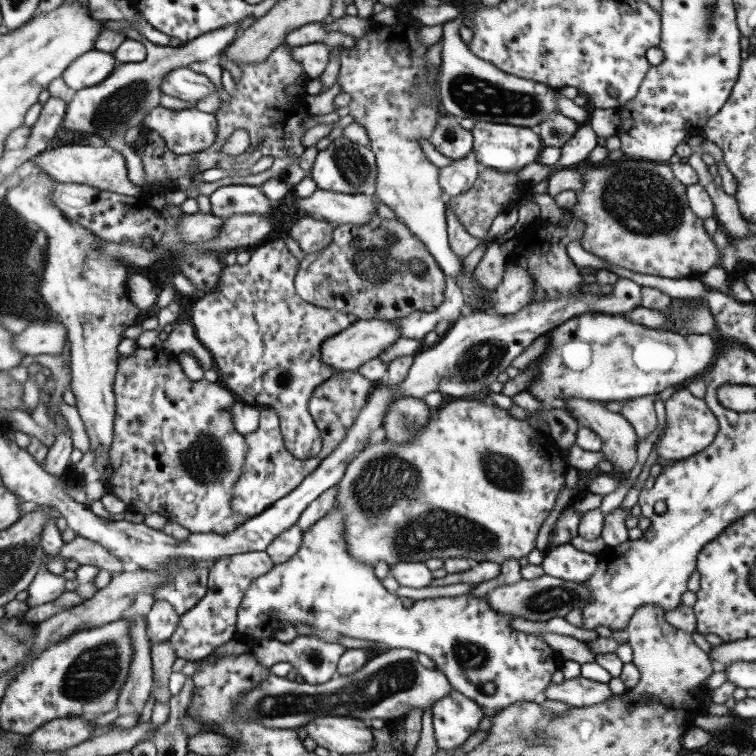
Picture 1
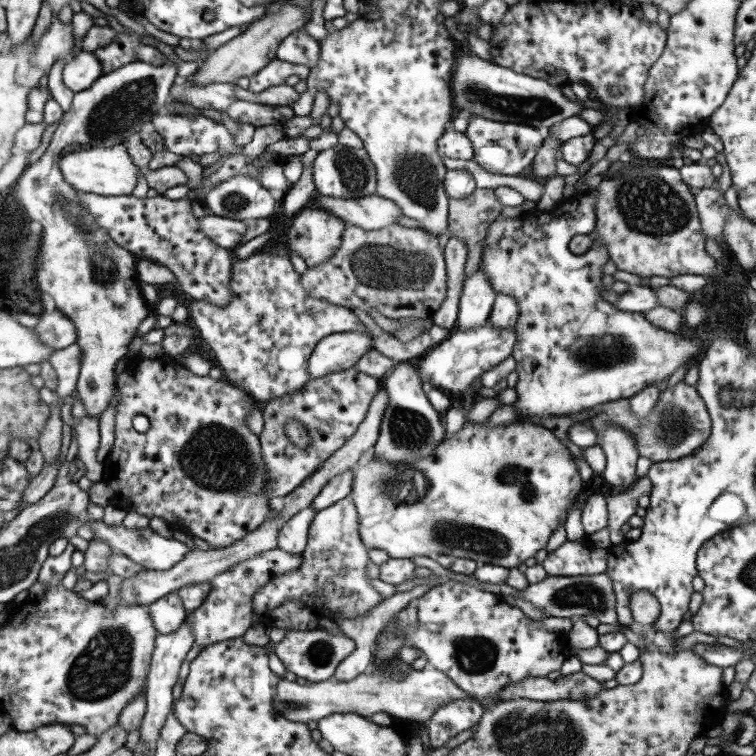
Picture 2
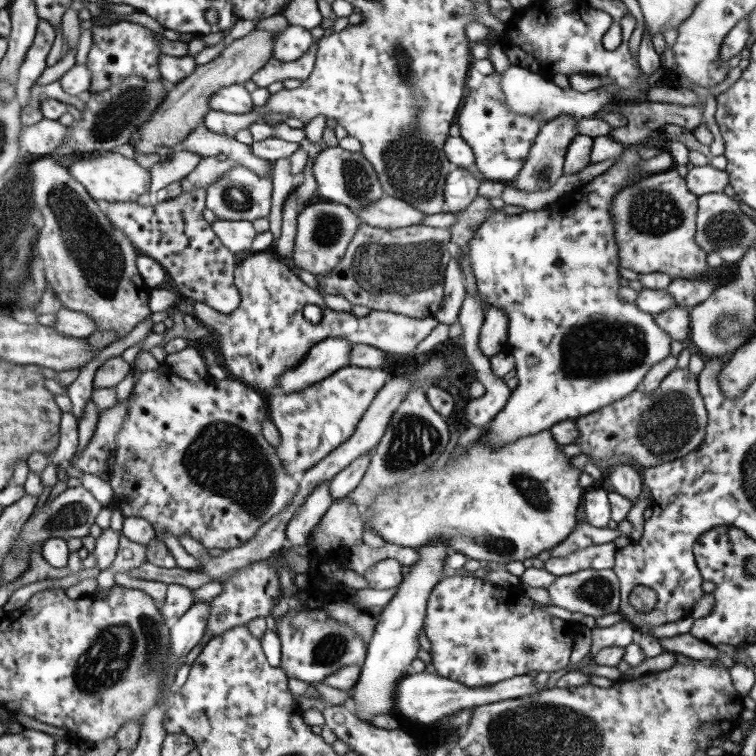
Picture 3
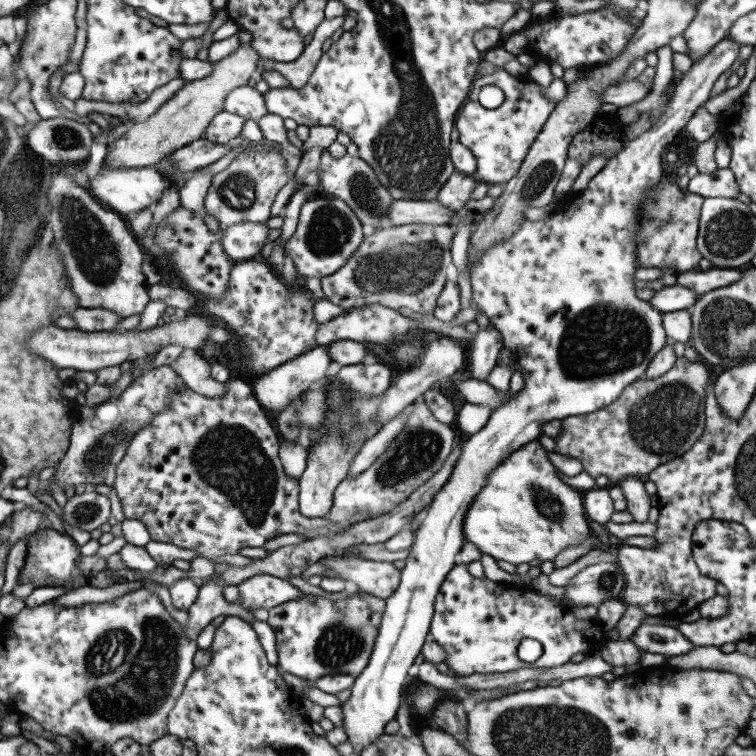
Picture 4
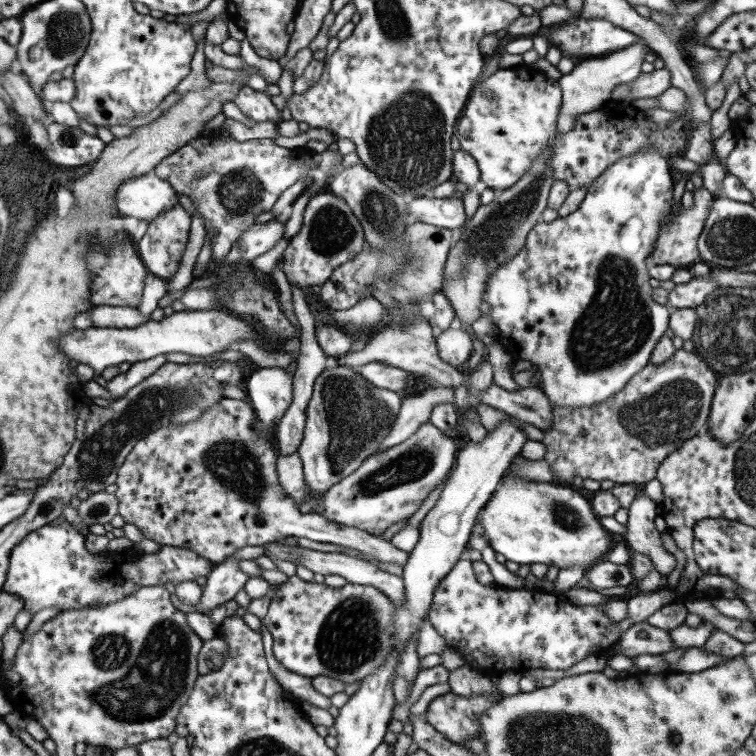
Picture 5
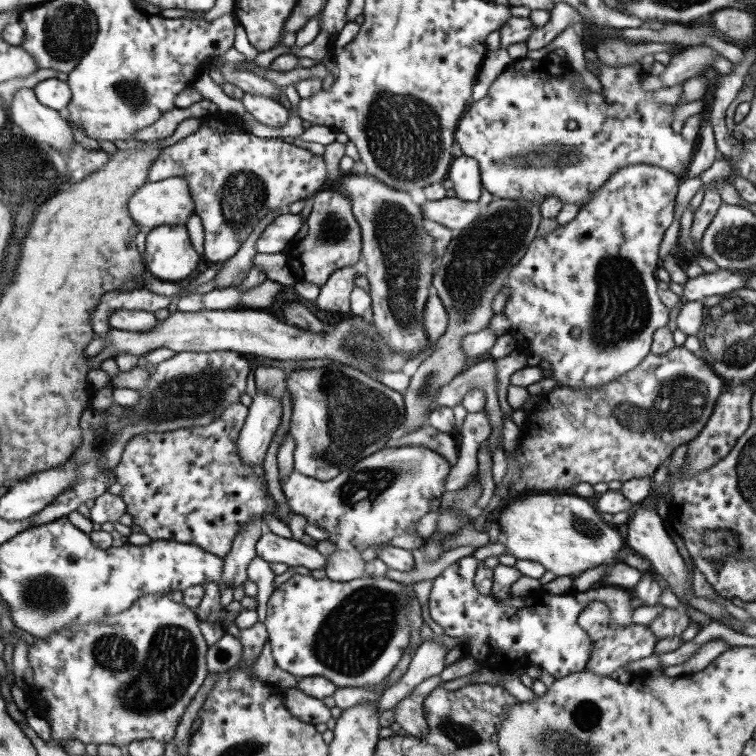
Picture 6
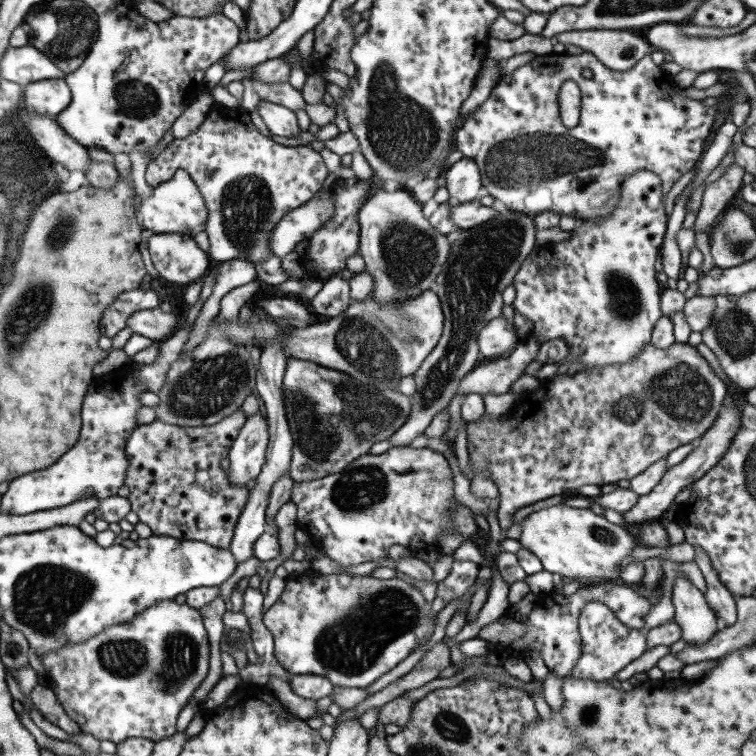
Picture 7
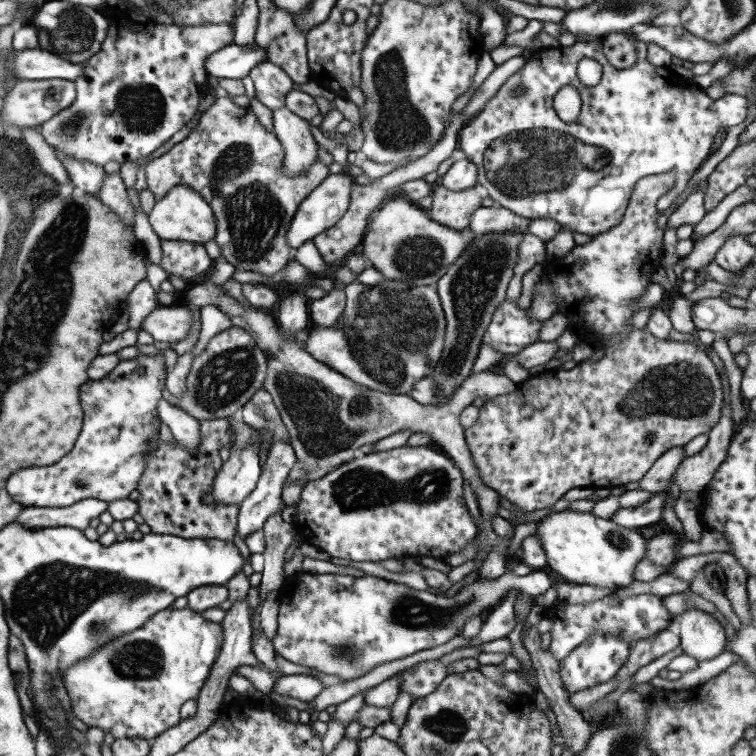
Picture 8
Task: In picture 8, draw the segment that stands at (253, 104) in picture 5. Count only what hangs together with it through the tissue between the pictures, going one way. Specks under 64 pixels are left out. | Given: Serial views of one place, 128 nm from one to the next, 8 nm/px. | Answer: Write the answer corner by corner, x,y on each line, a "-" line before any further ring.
284,106
272,111
272,122
272,130
284,149
282,171
290,177
308,171
316,161
319,148
310,132
309,121

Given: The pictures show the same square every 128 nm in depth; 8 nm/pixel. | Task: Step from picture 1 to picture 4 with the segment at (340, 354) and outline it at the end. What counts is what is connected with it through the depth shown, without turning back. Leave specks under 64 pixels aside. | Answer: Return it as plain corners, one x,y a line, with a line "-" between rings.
319,346
302,353
294,360
289,360
280,366
274,367
274,370
266,372
265,375
258,375
252,382
258,403
264,410
284,410
301,394
306,393
311,383
314,384
318,380
324,380
328,376
328,366
330,364
332,364
332,357
330,357
328,349
326,349
326,346

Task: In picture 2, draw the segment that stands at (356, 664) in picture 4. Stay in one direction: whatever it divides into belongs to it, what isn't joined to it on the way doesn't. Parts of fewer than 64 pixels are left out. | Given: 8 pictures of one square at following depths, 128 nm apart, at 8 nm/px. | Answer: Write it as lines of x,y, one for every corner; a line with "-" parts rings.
326,628
322,629
286,629
282,641
270,642
266,648
271,647
274,654
284,663
288,672
292,672
297,678
304,678
308,682
322,683
333,679
336,667
356,649
354,640
346,637
341,632
332,634

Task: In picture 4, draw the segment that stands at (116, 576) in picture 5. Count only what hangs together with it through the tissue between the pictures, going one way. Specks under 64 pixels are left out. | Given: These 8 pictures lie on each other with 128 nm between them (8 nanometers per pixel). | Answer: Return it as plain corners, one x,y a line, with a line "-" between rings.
50,526
45,530
38,530
38,532
29,536
27,552
25,556
25,563
23,570
20,571
18,577
18,584
30,583
30,581
38,581
38,587
48,586
49,582
59,582
66,590
74,588
73,581
79,577
84,576
78,568
81,559
78,544
60,532
57,532

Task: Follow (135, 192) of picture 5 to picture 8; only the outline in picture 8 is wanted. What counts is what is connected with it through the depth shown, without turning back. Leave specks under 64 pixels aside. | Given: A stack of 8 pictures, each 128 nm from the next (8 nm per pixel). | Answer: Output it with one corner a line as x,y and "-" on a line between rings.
178,183
161,200
157,200
148,220
154,232
164,240
184,240
204,245
216,235
216,218
212,208
198,192
185,184

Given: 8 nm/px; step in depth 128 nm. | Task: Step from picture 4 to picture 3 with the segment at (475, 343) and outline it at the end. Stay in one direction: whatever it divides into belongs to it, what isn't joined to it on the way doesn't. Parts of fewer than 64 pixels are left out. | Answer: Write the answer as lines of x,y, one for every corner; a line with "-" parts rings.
488,306
485,321
480,328
478,347
486,357
490,358
507,348
508,315
498,307

